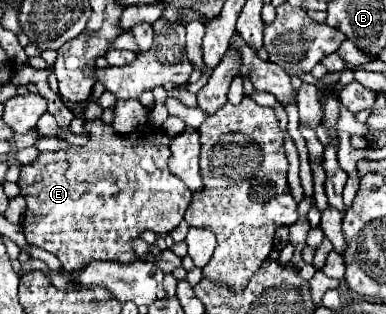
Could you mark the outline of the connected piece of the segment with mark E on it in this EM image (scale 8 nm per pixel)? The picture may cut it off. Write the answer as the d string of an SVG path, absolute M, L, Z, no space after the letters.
M100 118L96 120L84 120L84 132L88 136L88 142L84 146L68 146L66 150L58 150L58 152L40 152L38 158L32 162L32 164L26 164L26 166L20 166L20 180L16 182L20 186L20 192L24 194L26 198L26 214L24 214L24 222L22 222L22 232L26 236L26 242L30 246L38 246L42 250L48 250L52 254L58 256L58 260L62 262L64 270L74 274L74 272L80 272L86 264L94 262L94 260L102 260L102 262L122 262L122 264L130 264L136 260L136 254L134 254L134 246L132 242L136 238L140 238L140 234L144 230L150 230L150 232L156 232L156 234L168 234L172 232L172 228L176 228L180 224L180 220L184 218L184 212L192 200L192 192L186 188L186 184L182 184L182 180L178 180L170 170L168 170L168 158L170 158L170 136L166 136L166 132L162 128L156 128L156 126L140 126L138 130L134 132L128 132L128 134L118 134L110 124L104 124Z

